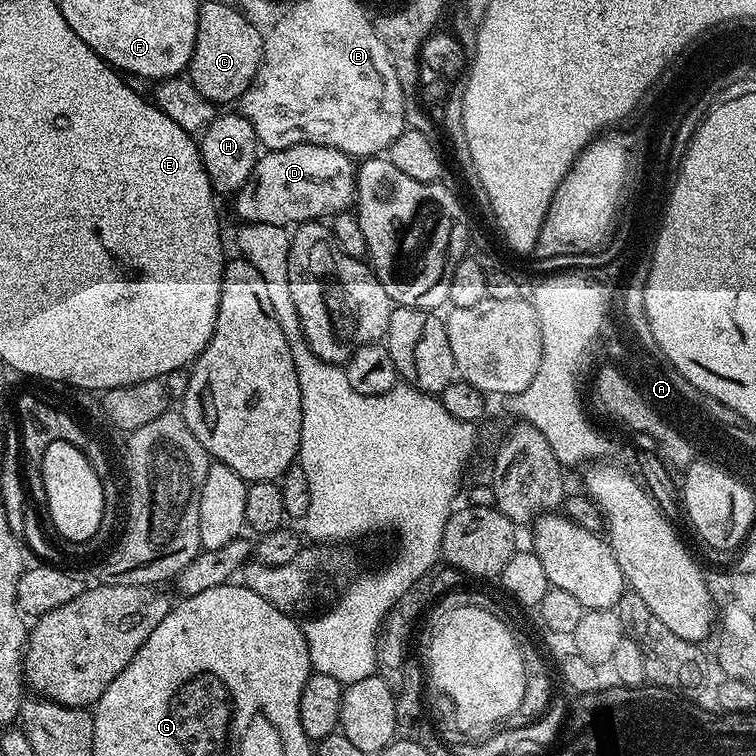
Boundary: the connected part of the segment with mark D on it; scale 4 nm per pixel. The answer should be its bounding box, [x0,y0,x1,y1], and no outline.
[235,144,357,226]

